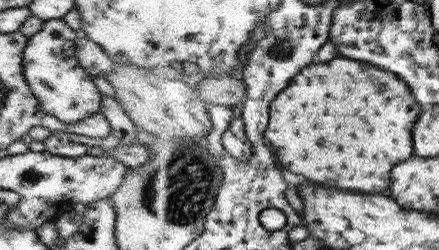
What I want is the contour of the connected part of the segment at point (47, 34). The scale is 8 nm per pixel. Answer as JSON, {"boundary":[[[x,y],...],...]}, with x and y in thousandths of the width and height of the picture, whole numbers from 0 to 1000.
{"boundary":[[[107,80],[93,124],[64,148],[52,216],[57,316],[93,428],[155,496],[226,448],[235,396],[214,308],[182,264],[171,204],[175,156],[171,120],[159,104],[141,96],[139,84]]]}

